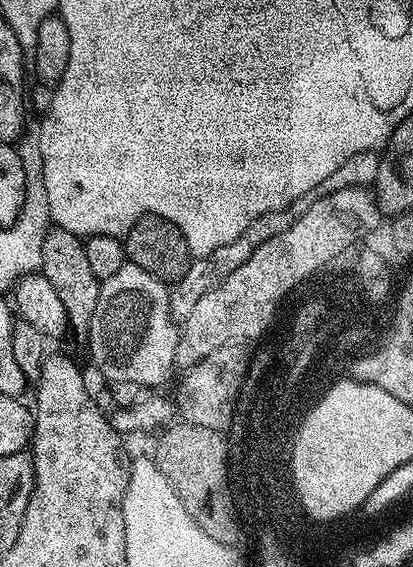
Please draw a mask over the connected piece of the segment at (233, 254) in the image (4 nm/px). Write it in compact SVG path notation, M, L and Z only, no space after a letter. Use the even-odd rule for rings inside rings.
M365 151L356 153L356 157L348 157L348 161L344 161L344 165L340 165L340 169L336 169L336 173L332 173L332 177L324 177L324 181L320 181L318 189L313 193L305 195L305 198L300 199L297 203L292 203L276 213L264 213L264 217L256 217L256 221L252 221L252 225L248 225L248 229L244 229L244 233L240 233L240 237L236 237L236 241L228 241L228 245L220 245L220 249L216 249L208 256L195 258L190 264L188 273L184 273L184 277L179 283L173 284L169 288L171 320L186 319L188 313L192 313L196 301L200 301L200 297L204 297L204 293L208 293L208 289L216 289L216 285L220 285L220 281L224 281L224 277L228 277L228 273L240 269L240 265L244 265L244 261L248 261L248 257L252 257L252 253L256 253L256 249L260 249L260 245L264 245L264 241L268 241L271 237L277 237L278 231L281 231L282 227L286 227L286 224L290 223L291 219L298 215L298 212L309 207L311 200L318 199L326 191L334 191L338 187L373 184L378 172L379 158L378 151Z

